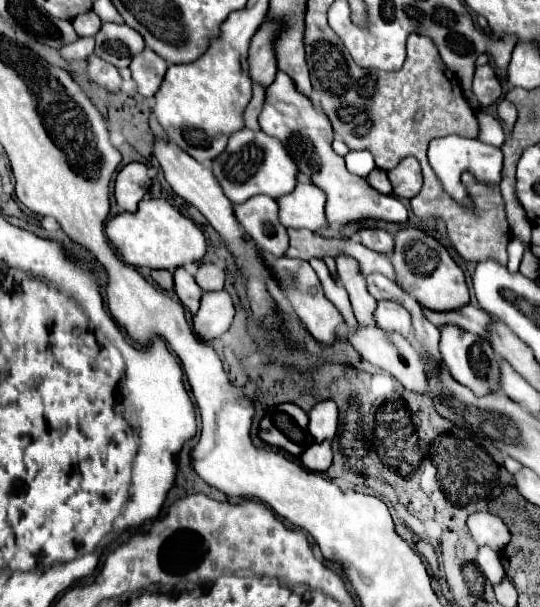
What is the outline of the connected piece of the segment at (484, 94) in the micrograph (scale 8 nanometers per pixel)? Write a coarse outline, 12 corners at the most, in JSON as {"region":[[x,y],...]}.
{"region":[[490,65],[476,67],[472,91],[482,107],[502,97]]}

